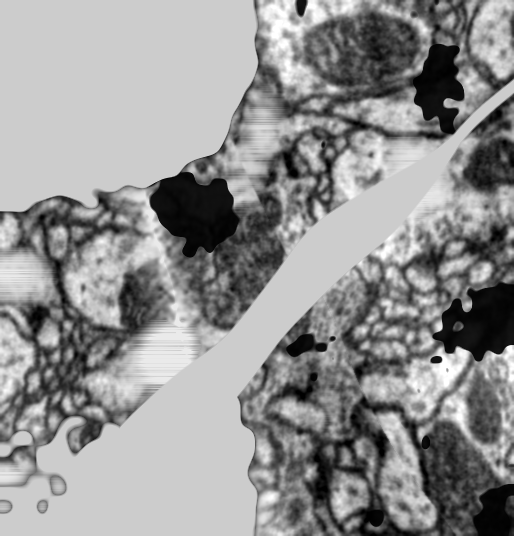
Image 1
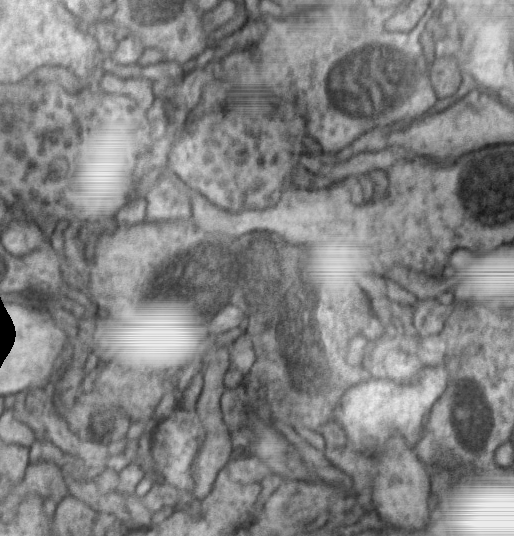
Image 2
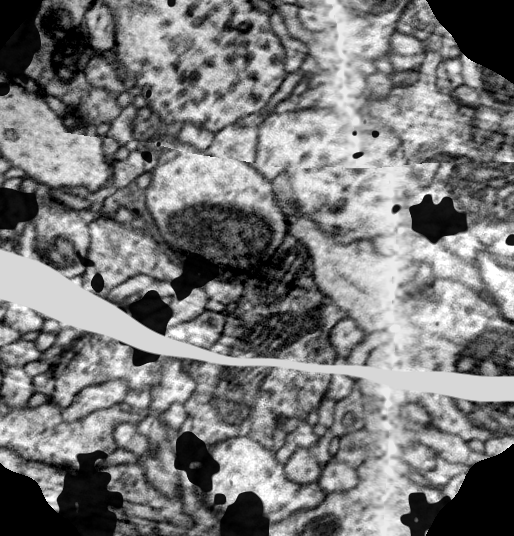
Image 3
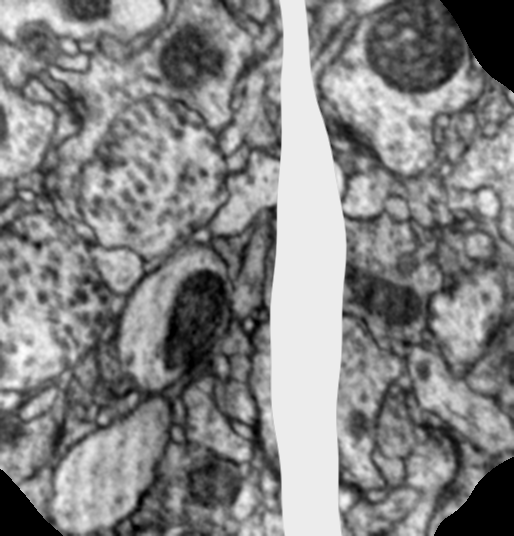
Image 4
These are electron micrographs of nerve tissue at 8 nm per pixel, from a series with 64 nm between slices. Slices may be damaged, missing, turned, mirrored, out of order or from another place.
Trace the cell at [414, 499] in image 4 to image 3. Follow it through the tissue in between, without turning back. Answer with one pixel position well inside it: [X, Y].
[16, 389]

